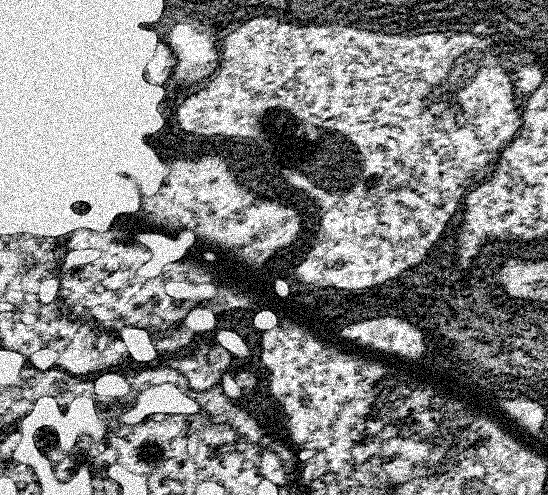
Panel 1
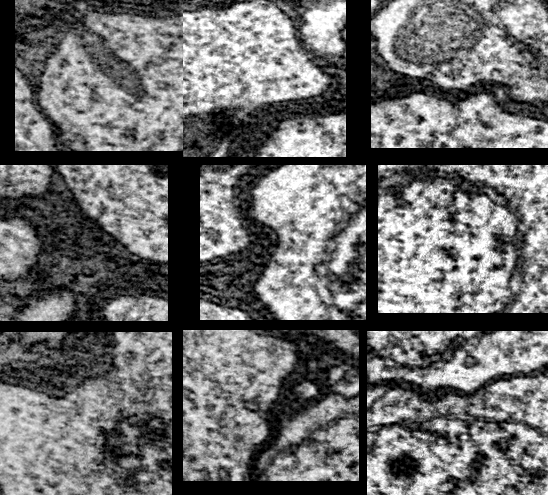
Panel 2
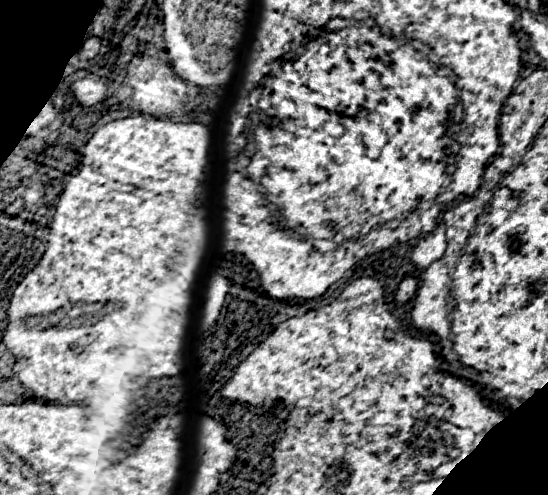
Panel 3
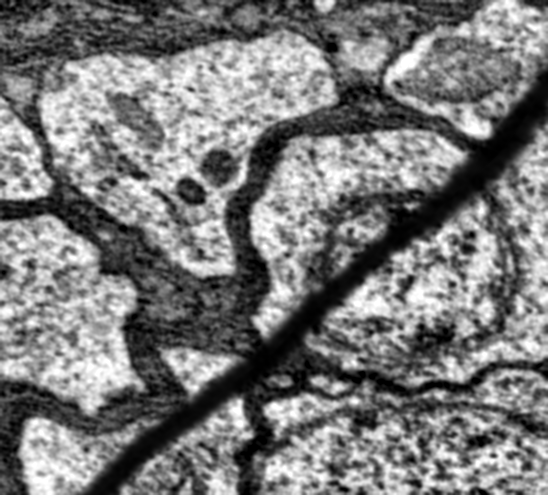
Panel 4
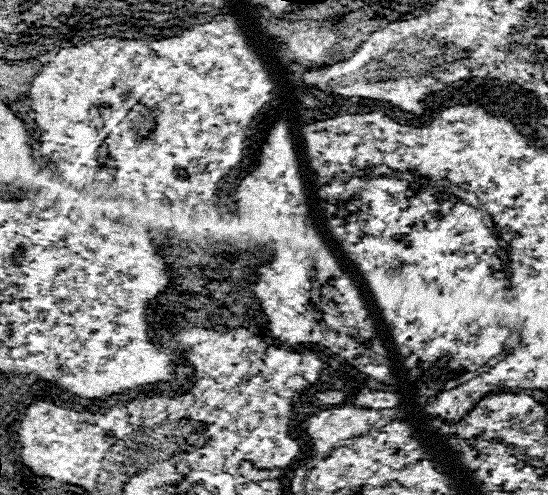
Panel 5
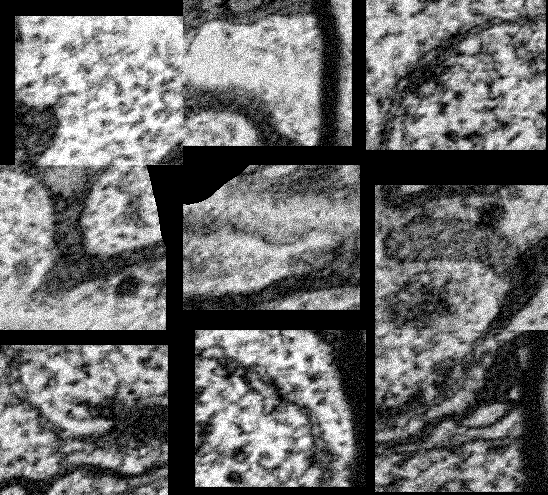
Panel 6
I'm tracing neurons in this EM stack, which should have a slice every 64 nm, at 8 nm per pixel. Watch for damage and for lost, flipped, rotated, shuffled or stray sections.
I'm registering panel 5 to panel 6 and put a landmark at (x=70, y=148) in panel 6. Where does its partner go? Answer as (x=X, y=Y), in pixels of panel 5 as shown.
(x=145, y=355)

